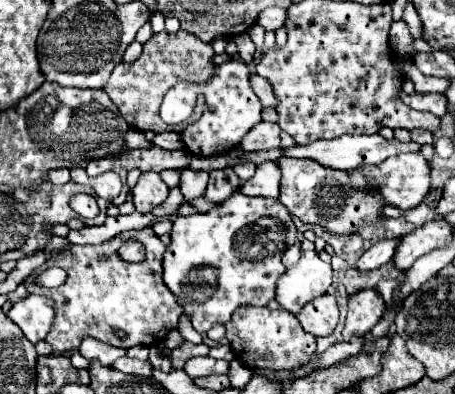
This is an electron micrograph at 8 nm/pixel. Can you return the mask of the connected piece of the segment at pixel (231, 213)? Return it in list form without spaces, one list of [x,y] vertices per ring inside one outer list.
[[[241,191],[231,195],[223,205],[173,221],[171,245],[163,257],[163,283],[175,295],[177,303],[185,309],[197,333],[207,333],[213,323],[227,323],[239,307],[265,307],[275,297],[275,279],[283,275],[283,253],[297,243],[295,225],[289,211],[275,199],[245,197]]]

